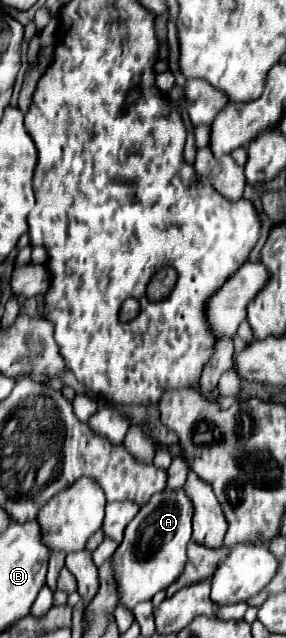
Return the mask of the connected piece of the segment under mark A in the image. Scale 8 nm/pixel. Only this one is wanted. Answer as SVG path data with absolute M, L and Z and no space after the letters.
M183 489L175 493L161 491L139 509L125 529L125 537L111 557L119 603L135 609L137 603L151 601L157 591L167 589L187 563L187 543L191 539L191 501Z

